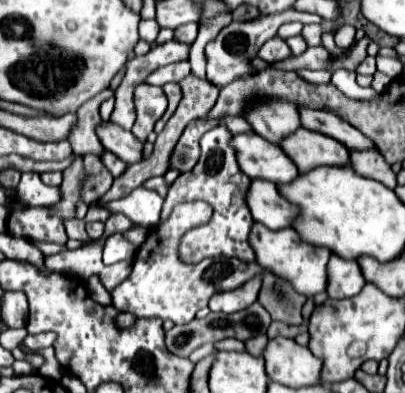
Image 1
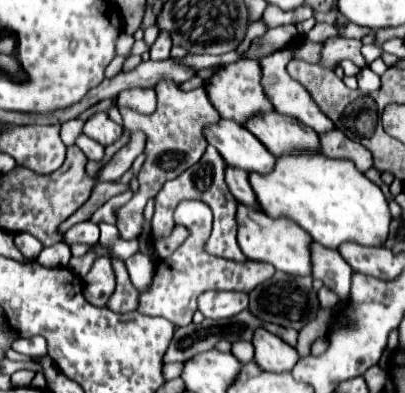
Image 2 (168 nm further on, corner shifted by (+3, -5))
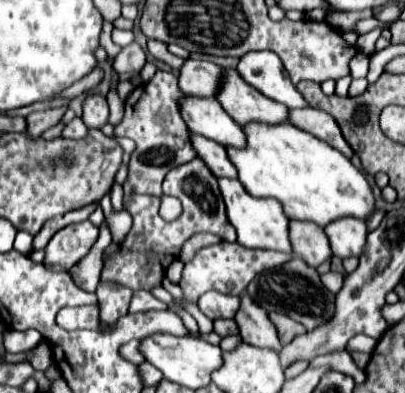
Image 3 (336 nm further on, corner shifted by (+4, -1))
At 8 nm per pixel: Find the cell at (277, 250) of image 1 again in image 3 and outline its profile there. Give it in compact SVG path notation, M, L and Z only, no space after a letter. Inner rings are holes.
M216 178L220 186L220 194L224 198L228 220L238 232L238 242L246 248L264 248L264 250L280 250L292 252L288 238L288 218L284 216L280 204L272 198L254 198L250 196L238 180L232 178Z

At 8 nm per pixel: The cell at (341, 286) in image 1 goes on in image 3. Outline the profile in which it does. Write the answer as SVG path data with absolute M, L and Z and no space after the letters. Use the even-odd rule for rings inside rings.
M290 220L290 242L294 254L314 268L318 268L326 258L332 258L324 230L308 220Z

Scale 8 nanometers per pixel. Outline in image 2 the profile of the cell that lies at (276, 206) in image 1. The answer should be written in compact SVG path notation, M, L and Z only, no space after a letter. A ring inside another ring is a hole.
M227 166L227 184L229 184L231 194L237 198L237 202L261 210L261 204L259 204L253 188L249 184L249 174L247 172L241 172L237 168Z

